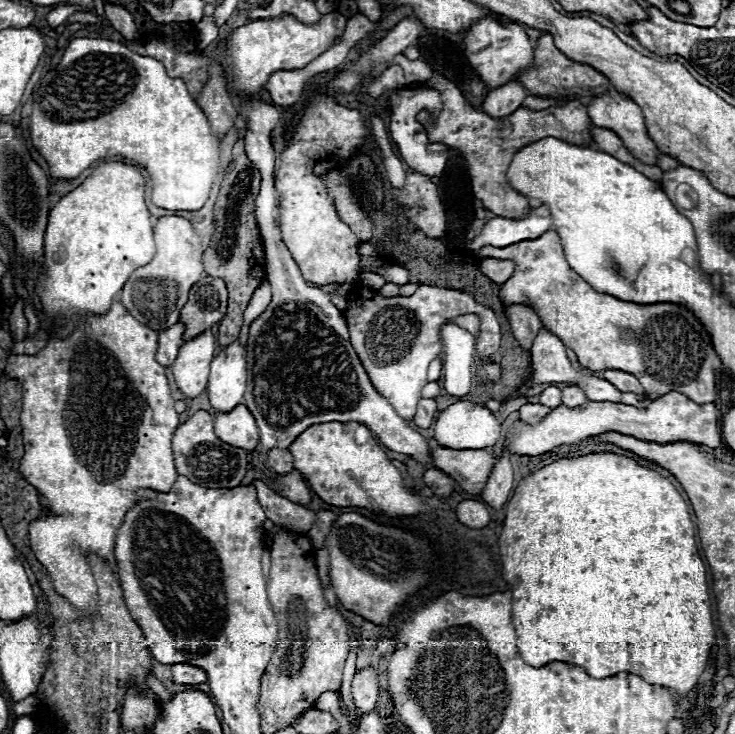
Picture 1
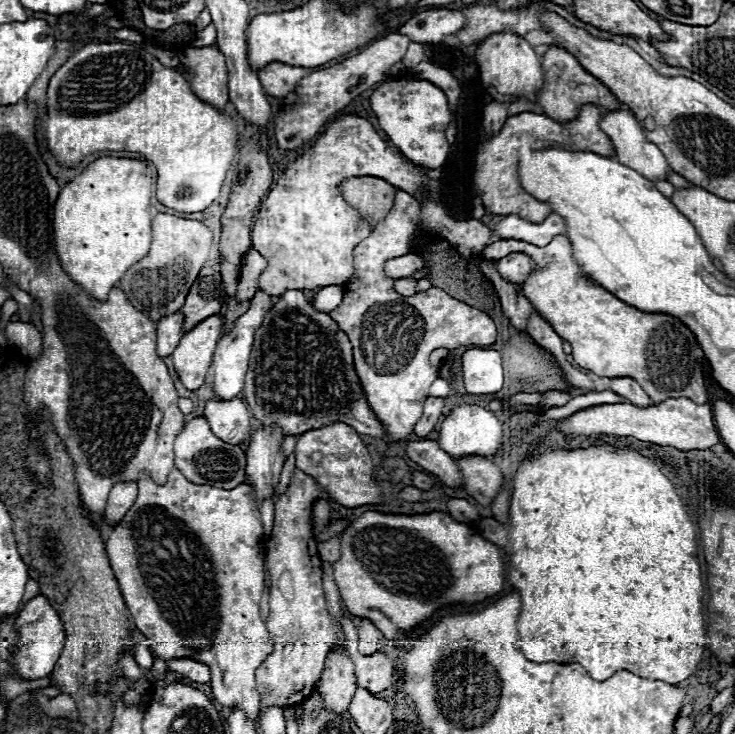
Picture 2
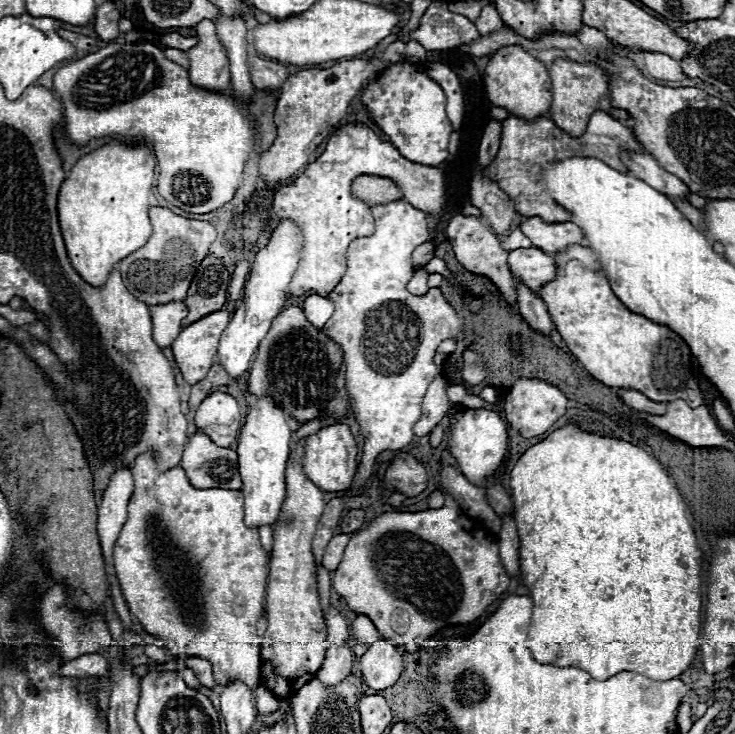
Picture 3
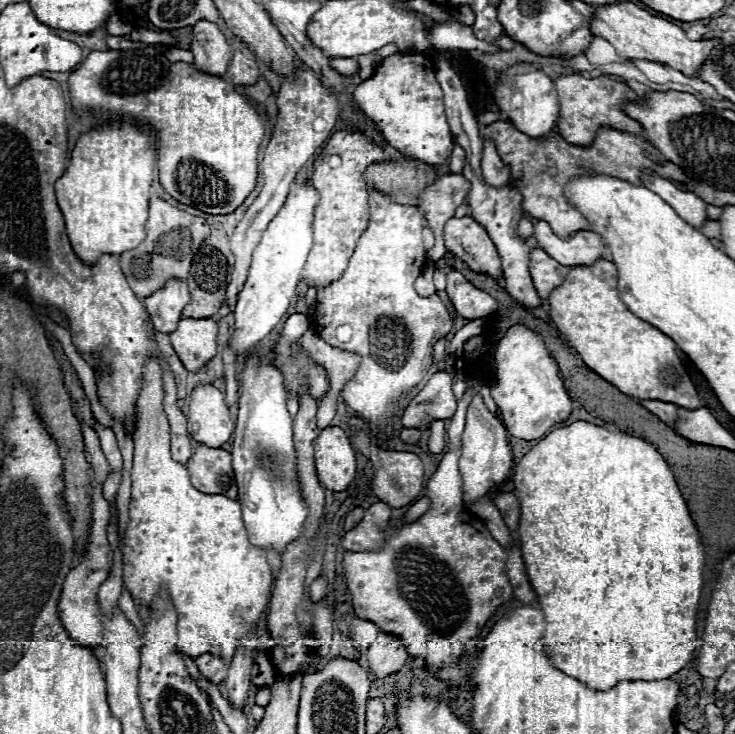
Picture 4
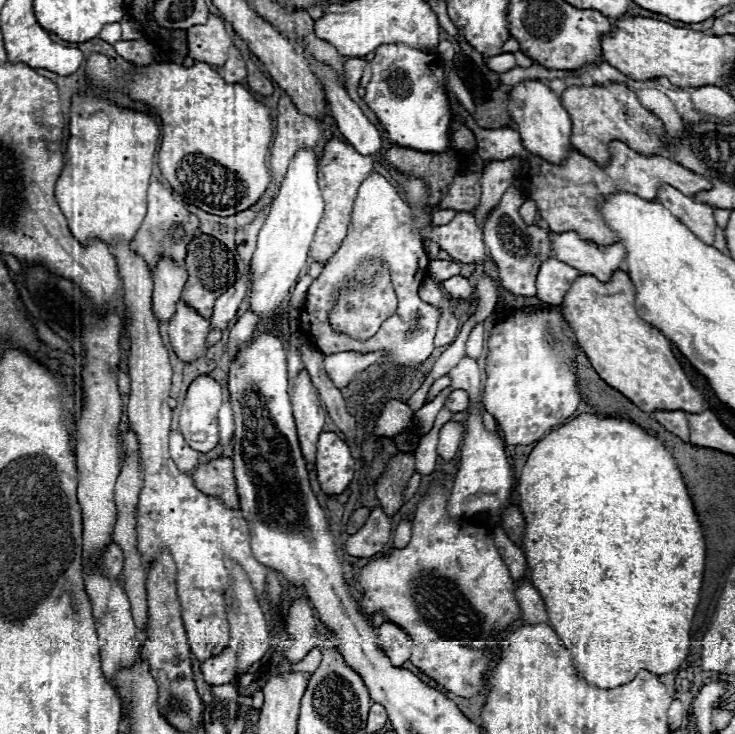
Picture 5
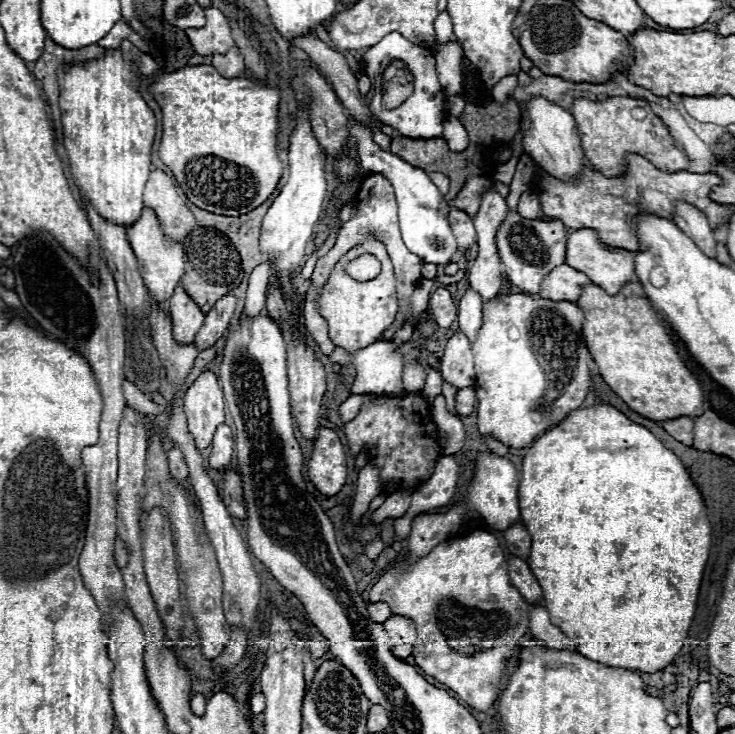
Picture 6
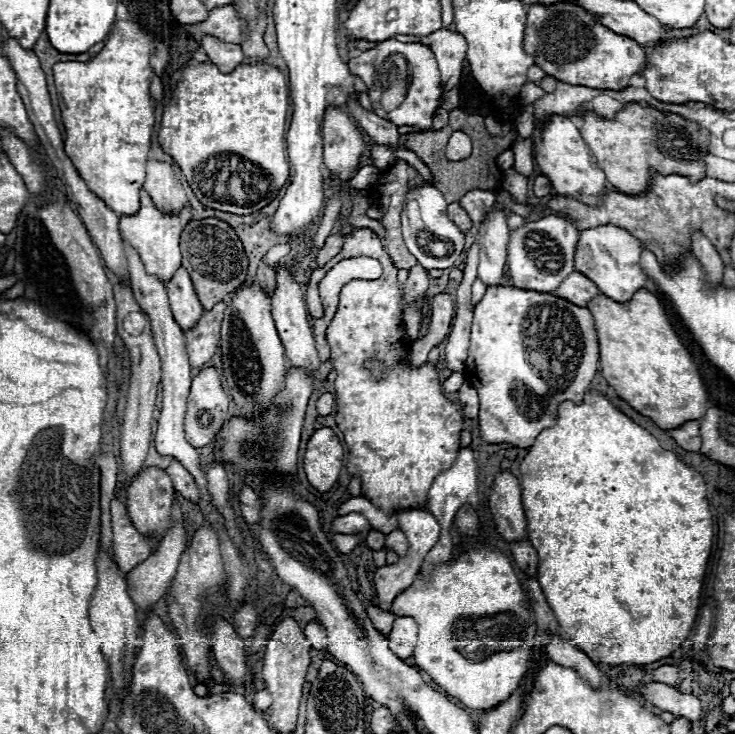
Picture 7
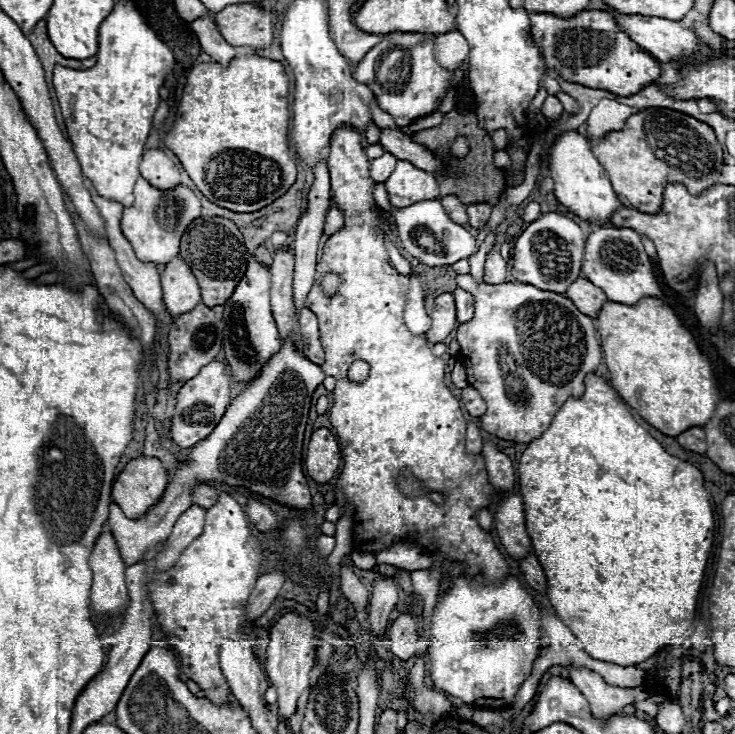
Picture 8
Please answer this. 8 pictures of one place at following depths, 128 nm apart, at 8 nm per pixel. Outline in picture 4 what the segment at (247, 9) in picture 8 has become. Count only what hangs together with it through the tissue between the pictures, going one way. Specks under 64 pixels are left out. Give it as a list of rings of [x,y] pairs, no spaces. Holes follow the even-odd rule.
[[[200,20],[192,30],[190,52],[194,54],[194,66],[210,76],[226,76],[230,62],[230,46],[216,24]]]

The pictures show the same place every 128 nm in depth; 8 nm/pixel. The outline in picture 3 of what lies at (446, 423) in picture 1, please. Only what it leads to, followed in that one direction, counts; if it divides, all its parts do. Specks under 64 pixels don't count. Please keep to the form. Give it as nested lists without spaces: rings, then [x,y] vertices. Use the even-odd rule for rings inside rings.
[[[466,410],[446,432],[446,448],[456,458],[460,472],[472,482],[482,484],[484,478],[488,478],[502,462],[506,450],[508,450],[508,432],[506,422],[490,410]]]

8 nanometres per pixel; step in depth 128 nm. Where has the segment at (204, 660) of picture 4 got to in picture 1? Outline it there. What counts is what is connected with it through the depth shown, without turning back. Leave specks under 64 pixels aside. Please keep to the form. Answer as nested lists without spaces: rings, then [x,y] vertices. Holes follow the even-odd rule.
[[[172,664],[172,672],[174,672],[176,684],[196,686],[196,684],[204,684],[208,680],[206,672],[202,668],[192,666],[192,664]]]

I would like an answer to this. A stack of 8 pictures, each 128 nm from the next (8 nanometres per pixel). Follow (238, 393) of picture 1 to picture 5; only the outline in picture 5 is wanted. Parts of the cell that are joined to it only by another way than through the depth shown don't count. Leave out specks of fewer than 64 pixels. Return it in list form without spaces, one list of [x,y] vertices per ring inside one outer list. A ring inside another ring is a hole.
[[[300,150],[290,162],[286,180],[272,202],[272,210],[258,234],[258,246],[252,256],[252,290],[248,294],[248,310],[260,318],[258,326],[268,322],[288,296],[288,290],[298,284],[302,266],[308,260],[308,248],[316,226],[322,218],[324,202],[318,188],[318,162],[312,150]]]

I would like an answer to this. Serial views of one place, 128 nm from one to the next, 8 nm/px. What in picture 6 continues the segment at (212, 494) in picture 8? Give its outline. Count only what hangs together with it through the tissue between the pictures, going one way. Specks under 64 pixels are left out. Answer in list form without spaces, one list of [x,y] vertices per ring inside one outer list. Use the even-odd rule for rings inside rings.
[[[172,448],[168,452],[168,462],[170,462],[170,474],[174,480],[186,480],[188,478],[188,466],[184,460],[184,454],[180,448]]]

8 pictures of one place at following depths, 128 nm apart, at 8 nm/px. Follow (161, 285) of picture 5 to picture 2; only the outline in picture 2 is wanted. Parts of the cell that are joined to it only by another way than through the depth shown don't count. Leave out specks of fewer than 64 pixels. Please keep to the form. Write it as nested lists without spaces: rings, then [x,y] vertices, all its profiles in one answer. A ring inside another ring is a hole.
[[[180,312],[172,314],[172,316],[166,316],[158,322],[158,346],[156,346],[156,352],[164,358],[164,356],[170,356],[180,338],[182,338],[182,324],[184,324],[184,316]]]

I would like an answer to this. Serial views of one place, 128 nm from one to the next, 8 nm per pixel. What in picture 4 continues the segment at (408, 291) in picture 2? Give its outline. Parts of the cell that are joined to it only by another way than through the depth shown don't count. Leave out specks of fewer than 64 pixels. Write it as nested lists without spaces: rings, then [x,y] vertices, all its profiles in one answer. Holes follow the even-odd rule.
[[[428,260],[424,272],[418,276],[418,280],[414,284],[414,288],[416,288],[416,292],[420,296],[432,296],[432,294],[436,294],[436,288],[432,284],[432,272],[434,272],[434,264]]]

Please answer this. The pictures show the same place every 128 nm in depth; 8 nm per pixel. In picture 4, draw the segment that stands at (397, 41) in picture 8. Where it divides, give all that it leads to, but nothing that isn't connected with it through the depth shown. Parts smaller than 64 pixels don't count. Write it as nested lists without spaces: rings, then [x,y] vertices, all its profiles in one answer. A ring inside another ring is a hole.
[[[394,54],[384,58],[374,76],[354,90],[354,102],[378,124],[392,148],[404,156],[416,156],[424,164],[444,164],[454,148],[454,136],[446,124],[440,84],[426,68],[422,54]]]

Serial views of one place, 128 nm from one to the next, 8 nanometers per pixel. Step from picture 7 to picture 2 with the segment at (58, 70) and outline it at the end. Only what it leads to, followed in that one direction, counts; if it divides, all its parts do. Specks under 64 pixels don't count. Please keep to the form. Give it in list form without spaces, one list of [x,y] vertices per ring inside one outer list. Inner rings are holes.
[[[104,156],[92,162],[80,176],[66,184],[54,204],[54,250],[74,284],[82,286],[86,294],[96,300],[106,300],[108,292],[118,286],[124,272],[140,262],[150,248],[150,196],[152,170],[146,162],[132,158]]]

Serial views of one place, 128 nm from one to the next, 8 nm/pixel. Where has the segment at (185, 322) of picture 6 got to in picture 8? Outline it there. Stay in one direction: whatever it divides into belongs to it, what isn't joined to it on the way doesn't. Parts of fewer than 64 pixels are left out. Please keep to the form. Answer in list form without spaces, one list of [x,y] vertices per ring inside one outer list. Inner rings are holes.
[[[174,258],[166,264],[162,272],[162,290],[166,308],[176,318],[192,312],[192,308],[200,304],[198,282],[182,258]]]

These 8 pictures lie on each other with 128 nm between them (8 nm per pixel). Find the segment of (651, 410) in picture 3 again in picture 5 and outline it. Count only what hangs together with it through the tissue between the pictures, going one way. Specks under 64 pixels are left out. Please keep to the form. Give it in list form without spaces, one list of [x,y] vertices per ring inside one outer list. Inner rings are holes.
[[[660,410],[660,412],[652,412],[652,416],[664,428],[668,428],[672,434],[680,436],[682,440],[688,438],[688,420],[686,420],[686,412],[684,410]]]

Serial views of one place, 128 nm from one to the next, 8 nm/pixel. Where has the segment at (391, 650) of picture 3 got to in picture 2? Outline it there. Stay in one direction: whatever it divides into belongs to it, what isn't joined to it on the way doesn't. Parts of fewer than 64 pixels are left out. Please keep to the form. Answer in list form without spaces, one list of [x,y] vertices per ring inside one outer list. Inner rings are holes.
[[[344,618],[344,620],[340,624],[346,632],[346,650],[352,656],[352,662],[356,666],[356,684],[358,684],[358,688],[366,688],[372,694],[378,694],[378,692],[386,690],[394,682],[392,660],[382,652],[362,656],[356,650],[356,640],[358,640],[356,626],[352,624],[350,618]]]

